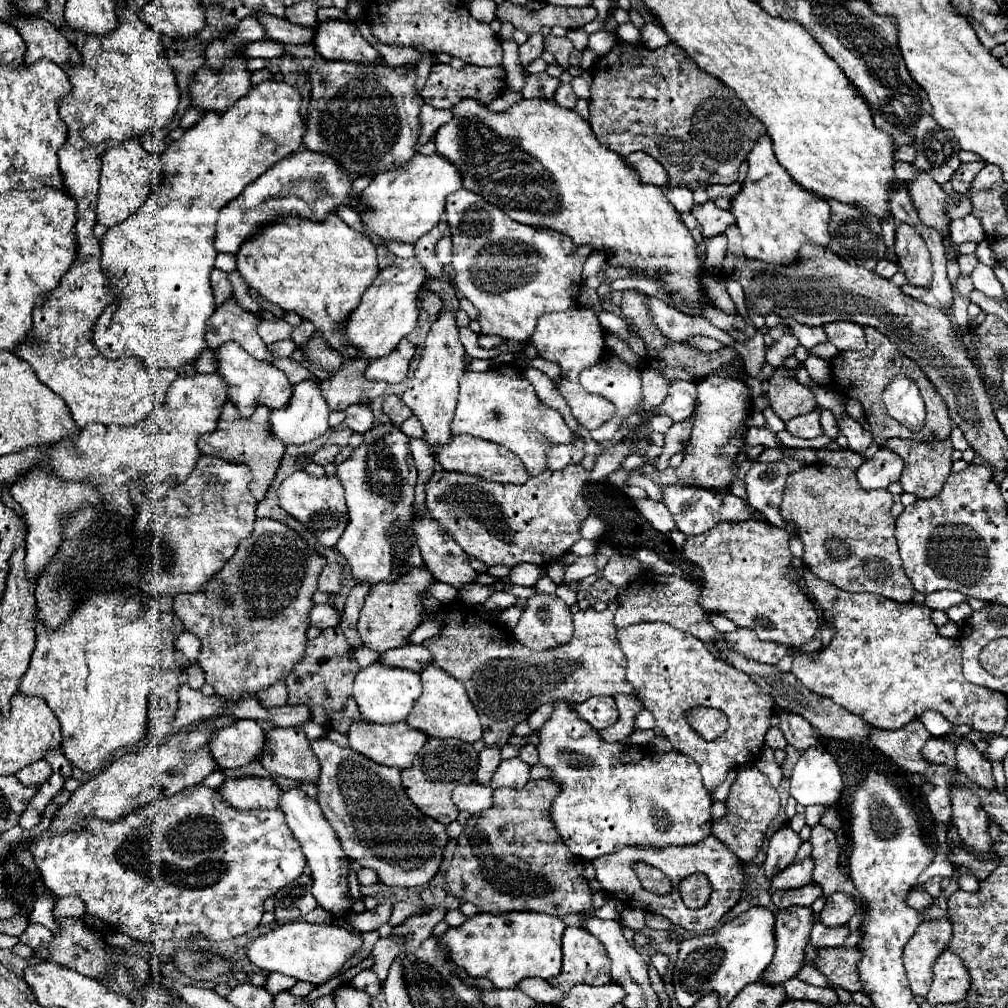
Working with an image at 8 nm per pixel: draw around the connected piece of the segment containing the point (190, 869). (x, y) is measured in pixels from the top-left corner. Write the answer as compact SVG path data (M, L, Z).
M195 784L189 786L185 790L181 790L175 796L163 798L155 804L147 804L147 806L137 806L133 812L129 812L127 816L121 816L113 822L105 822L101 818L85 818L81 822L81 828L77 830L69 830L63 834L55 834L51 832L51 828L31 836L29 842L29 852L35 860L37 872L43 878L43 884L57 896L77 896L83 900L85 904L85 912L101 918L103 922L107 922L109 926L113 926L117 932L127 934L131 938L137 938L141 942L157 942L157 940L171 940L171 938L187 938L193 934L203 934L209 940L229 940L233 936L241 936L251 932L253 928L257 928L257 924L261 922L263 916L263 902L273 896L279 888L283 888L285 884L297 880L303 870L305 870L305 856L301 852L299 842L295 840L295 836L291 834L285 816L281 810L235 810L233 806L229 806L227 802L223 802L219 790L207 788L203 784Z

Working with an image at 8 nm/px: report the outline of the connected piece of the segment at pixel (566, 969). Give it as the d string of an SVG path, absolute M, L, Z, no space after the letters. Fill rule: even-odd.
M567 926L563 934L563 968L551 984L569 992L577 984L601 986L611 982L611 962L603 944L587 930Z

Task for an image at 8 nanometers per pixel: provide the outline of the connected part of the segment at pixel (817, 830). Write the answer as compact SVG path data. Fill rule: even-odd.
M813 826L809 844L813 846L811 858L815 862L813 882L823 888L825 898L829 898L833 892L845 892L859 900L855 886L851 886L851 880L845 876L843 866L839 862L843 848L839 846L835 834L825 826Z

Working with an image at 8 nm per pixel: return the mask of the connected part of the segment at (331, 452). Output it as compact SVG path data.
M323 446L323 448L319 448L313 454L313 462L321 464L321 466L327 466L327 464L331 464L335 460L335 456L339 454L339 450L341 450L339 446Z

